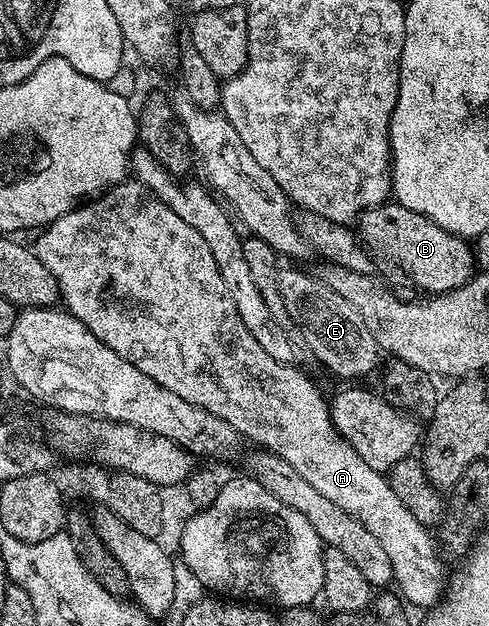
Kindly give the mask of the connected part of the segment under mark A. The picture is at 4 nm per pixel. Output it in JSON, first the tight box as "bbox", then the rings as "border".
{"bbox":[32,182,448,610],"border":[[[123,182],[111,188],[101,198],[91,199],[89,202],[73,208],[71,212],[64,214],[58,220],[45,225],[41,229],[40,235],[42,237],[35,243],[33,242],[32,249],[43,266],[51,271],[53,278],[58,283],[58,294],[65,311],[70,312],[80,322],[84,322],[84,326],[100,342],[104,342],[104,346],[108,346],[120,358],[124,358],[132,366],[136,366],[136,370],[140,370],[140,374],[148,374],[148,378],[152,378],[160,386],[164,386],[164,390],[172,390],[172,394],[180,394],[180,398],[184,398],[184,402],[192,402],[192,406],[200,406],[204,410],[208,410],[208,414],[216,414],[216,418],[224,418],[224,422],[228,422],[228,426],[236,429],[239,436],[245,438],[249,443],[251,440],[252,443],[258,444],[254,446],[259,449],[284,458],[284,462],[288,462],[288,466],[292,466],[292,470],[296,470],[296,474],[300,474],[300,478],[308,481],[318,493],[324,494],[324,498],[336,502],[336,506],[340,506],[340,510],[344,510],[344,514],[352,514],[352,518],[356,518],[356,522],[360,522],[360,526],[364,526],[364,530],[369,530],[376,537],[376,542],[380,542],[384,554],[388,554],[388,562],[392,562],[393,583],[398,584],[397,591],[407,605],[415,604],[416,607],[422,608],[421,610],[429,610],[442,599],[448,587],[448,572],[442,569],[442,560],[438,557],[439,545],[436,543],[431,529],[416,522],[415,516],[408,511],[408,506],[404,506],[404,502],[400,502],[400,498],[396,498],[396,490],[392,490],[389,479],[383,473],[372,470],[372,466],[368,466],[368,462],[364,462],[364,458],[360,458],[360,454],[356,454],[356,450],[352,450],[352,446],[347,440],[343,440],[338,435],[338,431],[330,421],[327,397],[322,397],[321,390],[300,369],[294,368],[295,366],[290,364],[276,362],[276,358],[270,357],[262,349],[260,342],[256,342],[256,338],[252,338],[252,334],[248,334],[248,326],[244,326],[244,322],[240,322],[240,314],[236,314],[236,302],[232,302],[232,297],[228,294],[228,286],[224,286],[224,278],[220,275],[220,266],[216,266],[216,258],[212,258],[212,250],[208,250],[208,242],[204,242],[204,238],[200,238],[200,234],[196,234],[196,230],[192,230],[192,226],[188,226],[188,222],[184,222],[184,218],[180,218],[180,214],[176,214],[176,210],[169,208],[165,202],[158,199],[147,188],[143,188],[141,184]]]}

